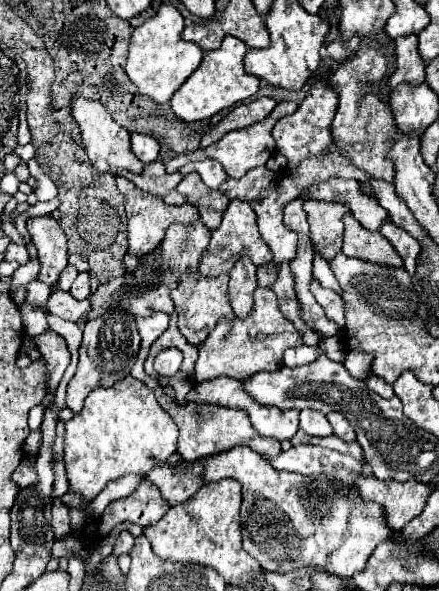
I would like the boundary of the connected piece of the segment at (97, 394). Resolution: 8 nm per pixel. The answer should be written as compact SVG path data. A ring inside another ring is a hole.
M130 375L108 389L94 389L86 397L84 409L64 427L64 463L70 491L84 501L92 501L108 481L126 473L148 475L152 467L176 451L178 441L178 427L172 417L158 405L154 393Z

